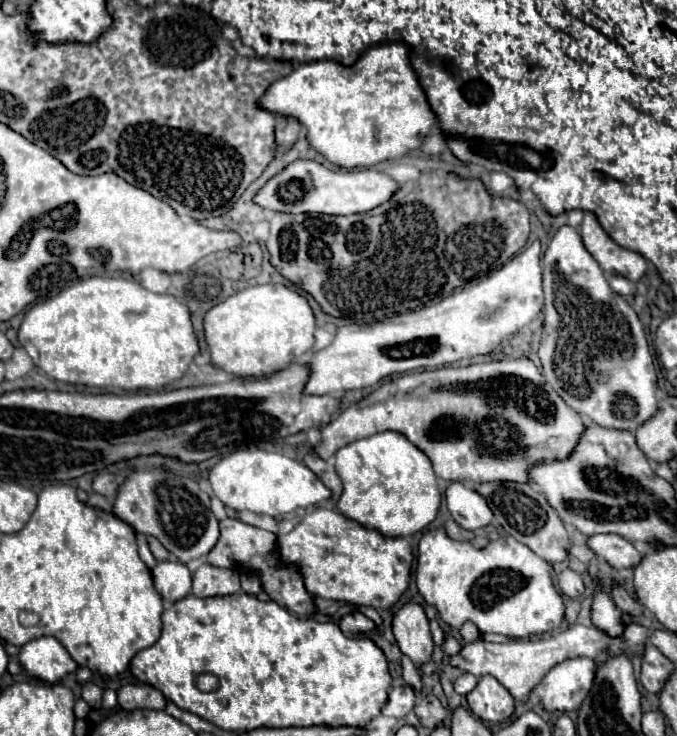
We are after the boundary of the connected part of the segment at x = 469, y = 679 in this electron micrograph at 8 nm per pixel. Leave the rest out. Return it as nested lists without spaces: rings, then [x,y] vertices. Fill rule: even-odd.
[[[461,674],[457,680],[455,680],[455,692],[457,694],[461,694],[461,696],[465,696],[465,694],[469,694],[475,686],[477,686],[477,678],[473,676],[473,674]]]

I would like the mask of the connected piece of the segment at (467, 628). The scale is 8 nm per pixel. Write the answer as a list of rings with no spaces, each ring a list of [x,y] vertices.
[[[466,622],[460,629],[460,634],[465,643],[481,639],[482,635],[472,622]]]

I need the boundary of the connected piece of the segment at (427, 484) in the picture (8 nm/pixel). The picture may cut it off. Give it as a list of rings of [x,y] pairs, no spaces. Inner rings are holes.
[[[379,432],[369,438],[345,444],[335,452],[335,470],[343,482],[343,494],[337,502],[337,508],[347,518],[357,520],[365,528],[379,530],[385,536],[411,536],[421,532],[437,516],[441,494],[431,460],[417,446],[409,444],[409,440],[405,440],[405,436],[399,432]]]

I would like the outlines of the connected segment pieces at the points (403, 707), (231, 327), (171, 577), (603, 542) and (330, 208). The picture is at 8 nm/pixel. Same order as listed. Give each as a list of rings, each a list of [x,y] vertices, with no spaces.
[[[395,686],[389,690],[389,702],[383,708],[385,716],[395,716],[395,718],[403,718],[405,714],[409,714],[415,706],[415,692],[411,686]]]
[[[263,284],[245,288],[205,314],[205,336],[213,364],[237,376],[265,376],[265,372],[277,372],[277,368],[285,368],[285,364],[291,364],[295,356],[305,354],[313,348],[313,332],[315,316],[307,298],[285,284]]]
[[[159,562],[151,576],[155,590],[167,602],[177,602],[191,592],[191,572],[181,562]]]
[[[601,534],[601,536],[591,536],[587,540],[589,548],[599,556],[603,556],[613,568],[621,570],[621,568],[635,568],[641,560],[643,560],[643,554],[637,552],[637,548],[617,536],[617,534]]]
[[[295,160],[291,162],[283,172],[273,176],[255,196],[255,204],[267,210],[275,212],[289,212],[289,214],[333,214],[333,216],[345,216],[345,214],[357,214],[357,212],[369,212],[387,200],[399,190],[399,184],[385,176],[383,172],[375,168],[367,170],[329,170],[323,164],[317,164],[313,160]]]

